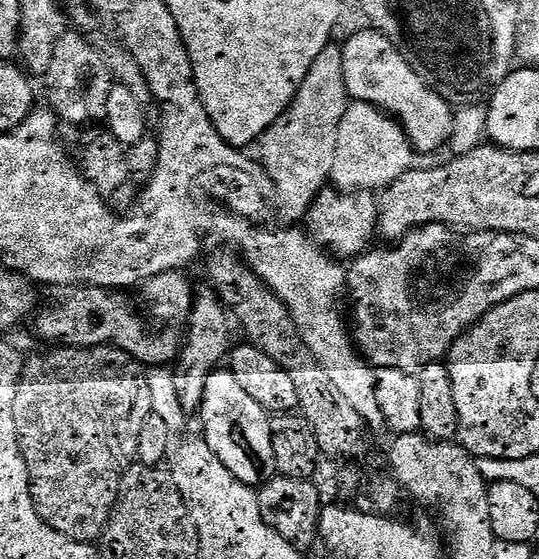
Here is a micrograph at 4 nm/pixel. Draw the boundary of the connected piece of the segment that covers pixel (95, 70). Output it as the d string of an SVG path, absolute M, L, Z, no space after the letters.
M67 32L55 44L55 53L51 56L51 68L43 75L45 94L49 97L48 109L52 110L58 119L70 122L73 126L85 126L88 122L104 123L107 118L107 98L115 85L115 79L109 75L109 66L101 59L101 54L85 38L73 32Z

